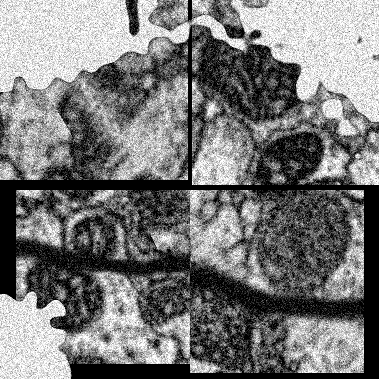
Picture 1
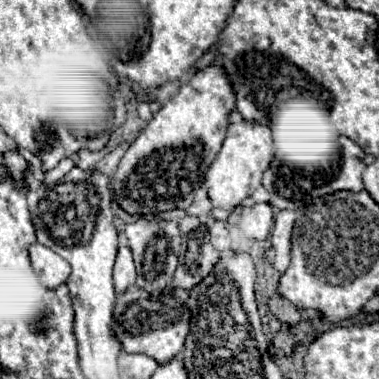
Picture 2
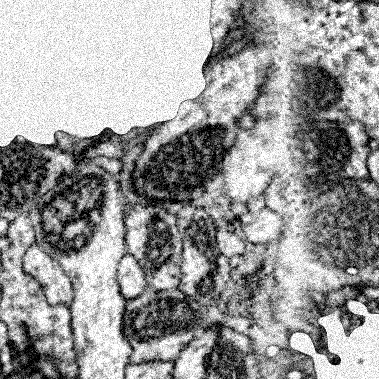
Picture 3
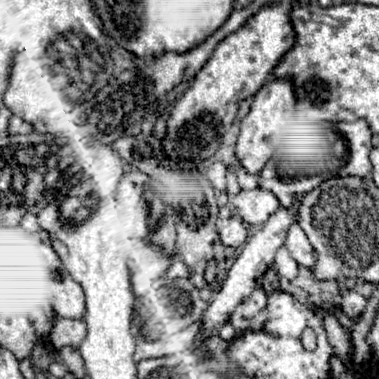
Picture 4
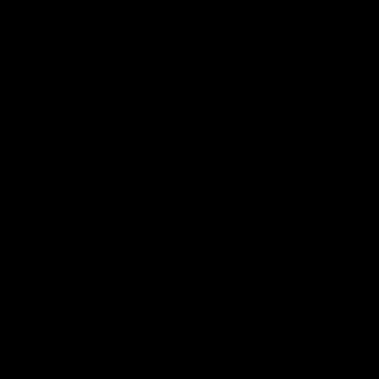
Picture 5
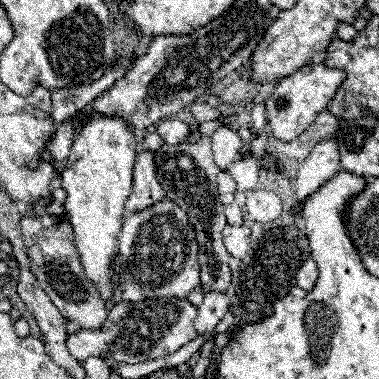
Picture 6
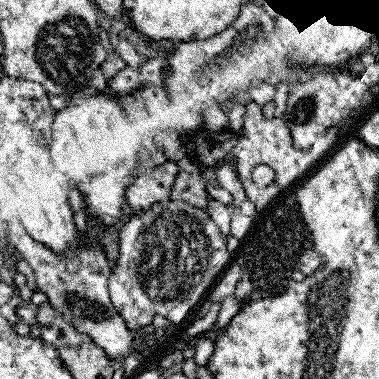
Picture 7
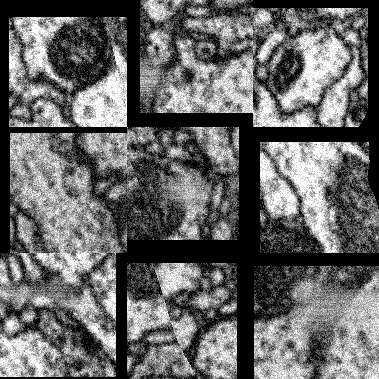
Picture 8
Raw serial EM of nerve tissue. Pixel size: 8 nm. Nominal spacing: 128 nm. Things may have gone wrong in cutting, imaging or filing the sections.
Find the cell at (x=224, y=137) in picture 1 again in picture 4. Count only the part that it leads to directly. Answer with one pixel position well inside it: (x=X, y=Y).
(x=273, y=115)

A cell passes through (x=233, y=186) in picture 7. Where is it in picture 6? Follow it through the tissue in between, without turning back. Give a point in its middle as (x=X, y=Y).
(x=227, y=147)

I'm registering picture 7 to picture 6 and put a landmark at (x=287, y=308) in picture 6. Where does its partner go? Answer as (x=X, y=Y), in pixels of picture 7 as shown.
(x=289, y=287)

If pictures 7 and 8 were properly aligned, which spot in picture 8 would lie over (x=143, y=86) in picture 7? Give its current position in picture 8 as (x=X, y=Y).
(x=156, y=40)

